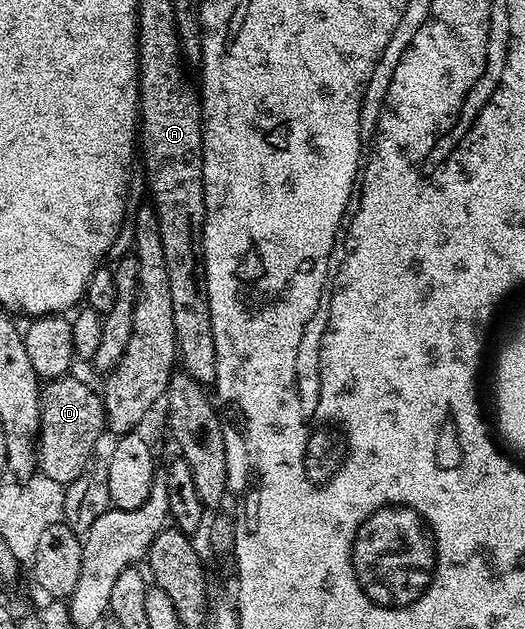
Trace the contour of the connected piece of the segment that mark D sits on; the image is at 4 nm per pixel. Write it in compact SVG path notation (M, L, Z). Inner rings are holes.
M65 377L63 379L49 379L43 384L40 392L40 438L38 440L38 450L36 452L36 461L38 464L39 474L50 477L50 481L58 481L65 485L72 483L81 473L89 467L93 462L94 456L92 456L92 450L96 447L96 442L100 439L100 434L105 434L106 431L106 420L104 418L104 400L101 392L96 391L92 387L87 387L80 379L72 379L73 377Z

